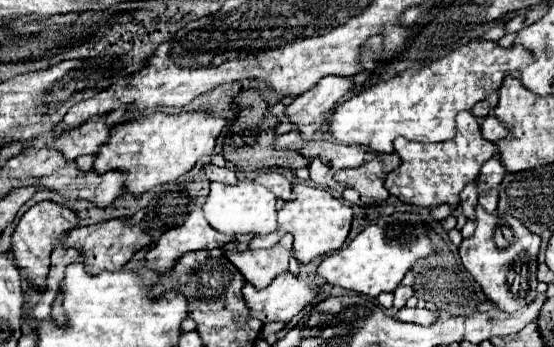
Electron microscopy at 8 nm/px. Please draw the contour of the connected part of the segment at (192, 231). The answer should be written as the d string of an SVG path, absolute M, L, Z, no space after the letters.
M194 208L184 224L164 232L160 240L148 250L146 266L158 272L168 272L182 254L194 250L222 248L232 240L234 236L222 234L206 222L202 208Z

